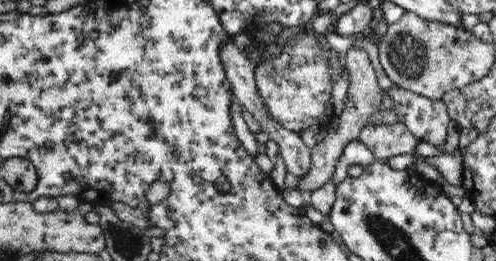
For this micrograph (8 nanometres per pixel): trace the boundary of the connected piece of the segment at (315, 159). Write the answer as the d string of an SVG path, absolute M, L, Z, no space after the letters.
M352 46L346 53L345 66L348 72L349 88L345 107L339 117L339 123L336 128L327 130L327 136L311 148L312 163L310 169L302 179L299 179L297 189L314 191L333 180L336 162L339 160L345 146L353 140L360 139L361 129L371 123L371 116L374 116L382 105L387 104L383 99L383 95L381 95L382 89L377 83L375 70L365 49Z

